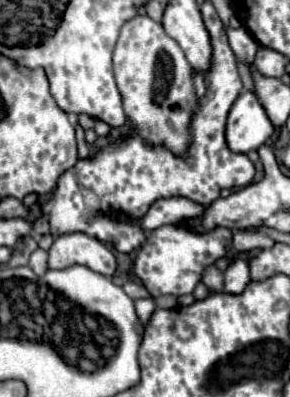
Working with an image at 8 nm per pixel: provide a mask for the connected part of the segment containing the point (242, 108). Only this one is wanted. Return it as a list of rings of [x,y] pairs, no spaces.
[[[242,91],[228,115],[226,125],[228,147],[234,153],[256,151],[270,139],[272,133],[274,125],[268,119],[258,97],[252,91]]]

